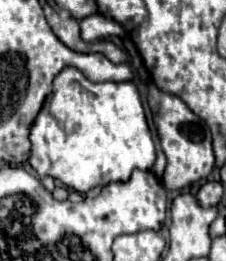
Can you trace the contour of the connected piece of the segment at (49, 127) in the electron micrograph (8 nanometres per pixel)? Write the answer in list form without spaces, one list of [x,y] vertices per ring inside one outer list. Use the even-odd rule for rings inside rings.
[[[70,66],[54,78],[54,90],[36,116],[30,142],[30,166],[38,176],[52,176],[80,194],[108,182],[126,182],[132,170],[150,170],[156,160],[152,132],[134,82],[90,82]]]

